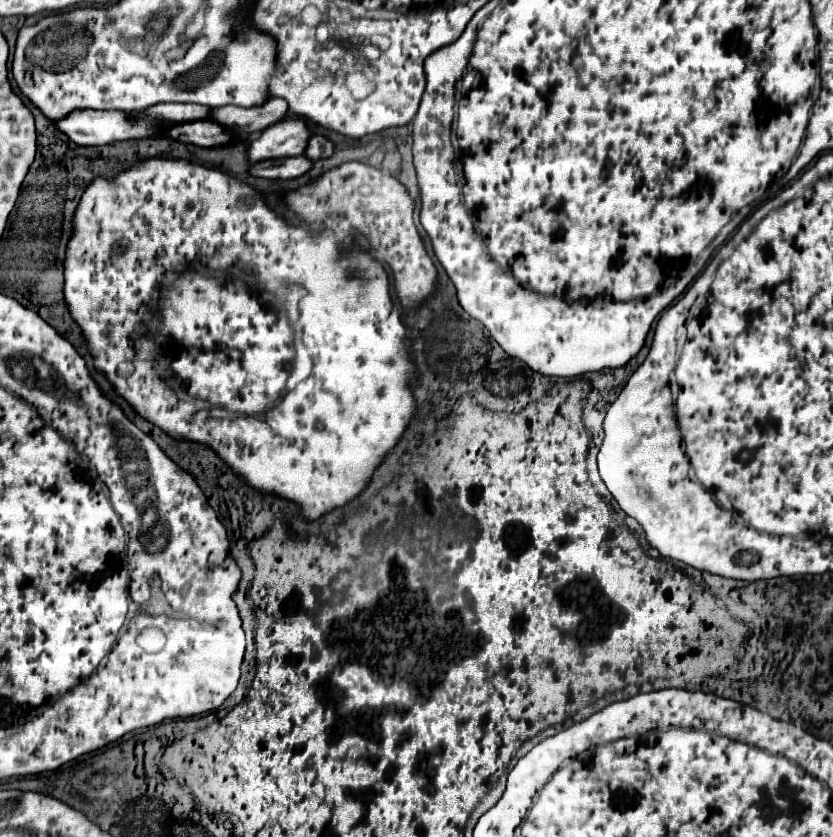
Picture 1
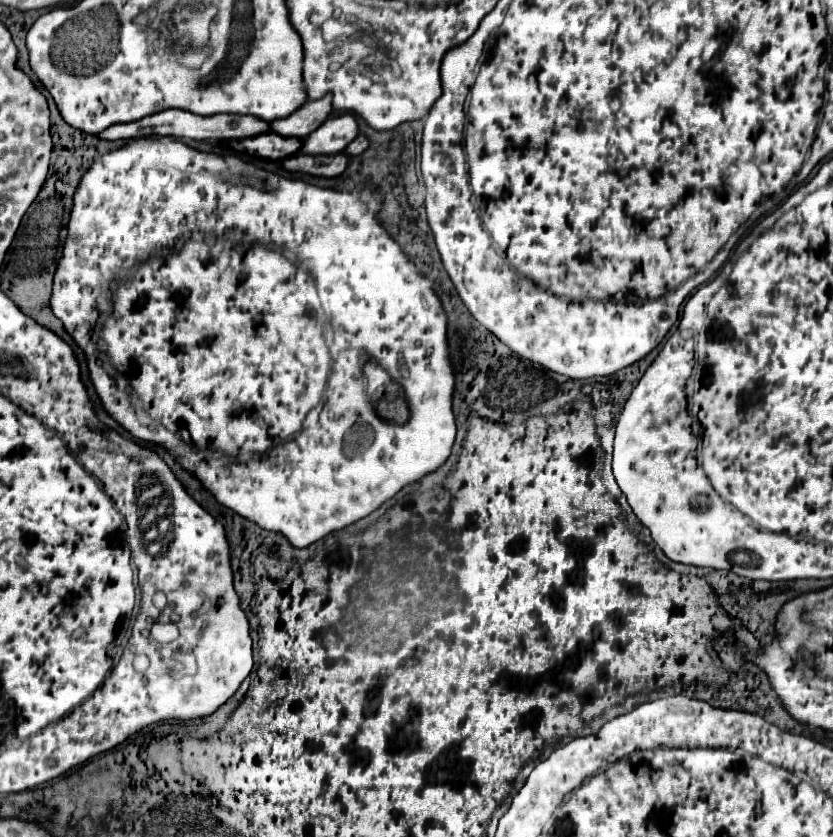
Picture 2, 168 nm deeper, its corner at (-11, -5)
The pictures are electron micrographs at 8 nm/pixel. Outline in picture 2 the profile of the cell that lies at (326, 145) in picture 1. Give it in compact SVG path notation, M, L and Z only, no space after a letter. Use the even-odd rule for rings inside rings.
M360 134L360 136L356 136L356 138L344 148L344 152L346 152L348 156L358 156L358 154L362 154L366 148L368 148L368 140Z

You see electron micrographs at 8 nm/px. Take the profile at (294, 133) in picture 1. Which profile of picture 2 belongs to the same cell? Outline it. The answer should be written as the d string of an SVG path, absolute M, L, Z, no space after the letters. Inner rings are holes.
M336 114L324 120L314 132L302 138L302 154L338 154L358 134L358 126L352 114Z

